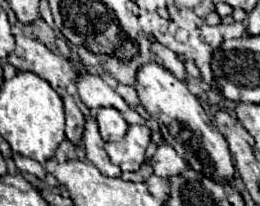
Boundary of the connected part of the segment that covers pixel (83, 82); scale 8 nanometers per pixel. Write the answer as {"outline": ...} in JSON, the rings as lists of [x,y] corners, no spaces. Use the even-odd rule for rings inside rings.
{"outline":[[[86,75],[86,79],[78,79],[76,83],[78,95],[82,103],[88,109],[100,109],[100,107],[114,107],[122,113],[126,123],[130,125],[148,125],[148,121],[136,113],[108,83],[104,83],[98,75]]]}

